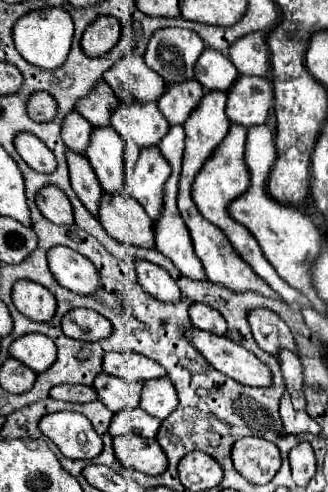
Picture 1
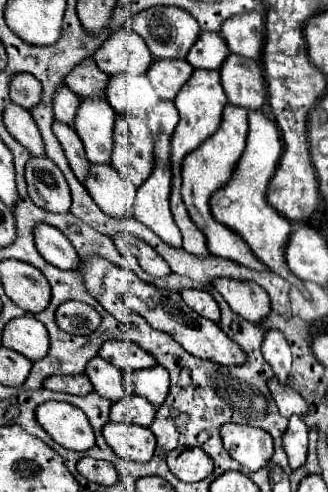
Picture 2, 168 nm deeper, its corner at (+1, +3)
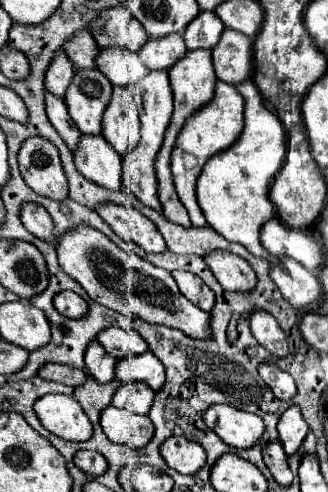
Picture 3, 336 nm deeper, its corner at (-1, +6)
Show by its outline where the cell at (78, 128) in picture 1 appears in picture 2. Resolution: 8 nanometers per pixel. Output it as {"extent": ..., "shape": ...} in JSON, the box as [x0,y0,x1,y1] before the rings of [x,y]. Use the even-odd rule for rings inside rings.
{"extent":[54,83,80,125],"shape":[[[64,83],[56,89],[54,95],[54,115],[58,121],[72,125],[74,117],[76,117],[76,109],[78,109],[80,97],[76,97],[74,91],[70,91]]]}

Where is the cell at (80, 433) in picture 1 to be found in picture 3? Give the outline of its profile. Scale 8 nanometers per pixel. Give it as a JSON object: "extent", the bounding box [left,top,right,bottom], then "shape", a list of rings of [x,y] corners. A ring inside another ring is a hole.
{"extent":[34,394,92,442],"shape":[[[46,394],[34,402],[34,412],[42,426],[72,442],[84,442],[92,438],[92,424],[82,406],[66,394]]]}

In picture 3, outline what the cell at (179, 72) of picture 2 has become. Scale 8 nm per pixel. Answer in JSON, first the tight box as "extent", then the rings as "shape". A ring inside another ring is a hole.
{"extent":[138,34,186,70],"shape":[[[170,34],[166,38],[148,40],[138,52],[138,58],[142,58],[142,64],[148,70],[168,70],[182,56],[186,56],[186,46],[180,34]]]}

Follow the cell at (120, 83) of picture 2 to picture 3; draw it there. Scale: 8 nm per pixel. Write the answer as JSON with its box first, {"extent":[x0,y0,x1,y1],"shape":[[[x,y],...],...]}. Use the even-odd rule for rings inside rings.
{"extent":[98,48,148,88],"shape":[[[122,48],[100,50],[98,70],[112,82],[112,86],[128,86],[128,88],[138,86],[138,82],[148,74],[146,66],[142,66],[138,56]]]}

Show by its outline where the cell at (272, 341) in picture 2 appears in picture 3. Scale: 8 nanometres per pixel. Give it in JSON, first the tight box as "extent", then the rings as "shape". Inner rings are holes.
{"extent":[250,310,290,358],"shape":[[[256,310],[252,314],[250,328],[252,328],[252,334],[258,340],[258,344],[264,346],[266,350],[270,350],[270,354],[280,356],[280,358],[290,354],[288,342],[286,342],[286,334],[282,332],[282,328],[274,320],[274,316],[270,316],[268,312]]]}

